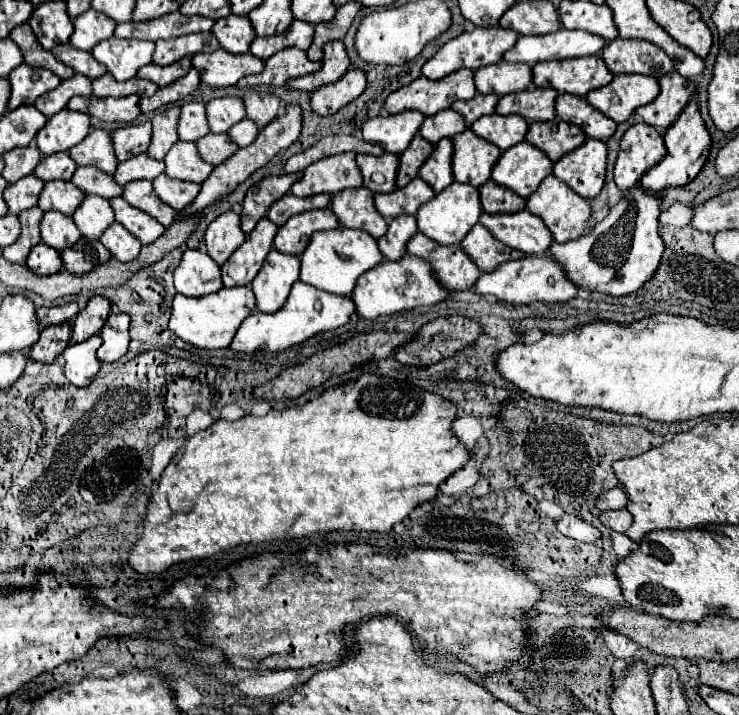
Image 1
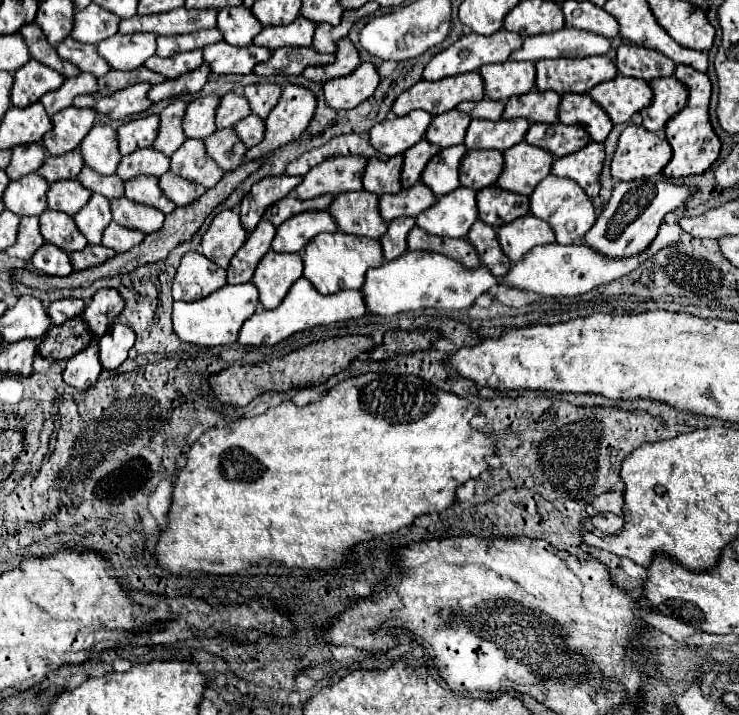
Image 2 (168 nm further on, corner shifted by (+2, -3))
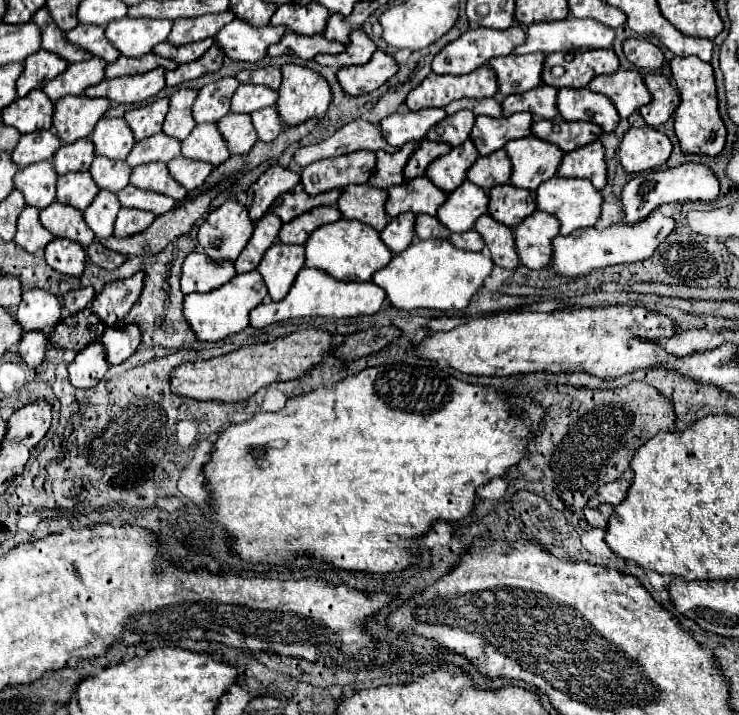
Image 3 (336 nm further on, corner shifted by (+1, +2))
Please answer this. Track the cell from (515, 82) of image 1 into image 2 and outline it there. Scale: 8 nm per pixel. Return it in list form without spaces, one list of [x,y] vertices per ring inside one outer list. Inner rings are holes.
[[[505,61],[483,65],[479,73],[485,81],[487,97],[495,101],[529,93],[535,87],[535,63],[531,61]]]

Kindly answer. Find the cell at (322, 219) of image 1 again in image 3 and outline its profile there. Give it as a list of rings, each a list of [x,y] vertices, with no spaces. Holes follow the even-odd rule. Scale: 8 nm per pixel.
[[[320,206],[320,208],[312,208],[310,212],[304,212],[302,216],[296,216],[294,220],[282,224],[278,240],[282,244],[304,244],[308,240],[308,236],[330,222],[340,220],[342,214],[338,208],[334,206]]]

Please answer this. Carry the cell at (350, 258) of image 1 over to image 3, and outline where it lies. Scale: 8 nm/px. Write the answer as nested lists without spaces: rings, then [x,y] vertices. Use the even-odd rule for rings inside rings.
[[[340,218],[338,222],[316,228],[306,240],[306,266],[328,272],[336,280],[370,280],[378,268],[384,268],[392,260],[392,252],[380,240],[380,234],[370,226]]]

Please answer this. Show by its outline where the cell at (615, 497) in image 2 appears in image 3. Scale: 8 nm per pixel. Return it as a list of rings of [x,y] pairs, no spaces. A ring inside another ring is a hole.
[[[616,480],[612,484],[604,484],[596,496],[592,496],[592,500],[588,500],[588,508],[596,508],[604,502],[610,502],[610,504],[618,504],[618,500],[624,500],[624,494],[628,490],[628,482],[622,482],[622,480]]]

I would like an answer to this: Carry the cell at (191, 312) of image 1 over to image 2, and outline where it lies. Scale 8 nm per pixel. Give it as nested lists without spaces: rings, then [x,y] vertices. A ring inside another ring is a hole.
[[[249,281],[243,285],[225,285],[219,291],[211,293],[205,299],[195,303],[175,301],[173,305],[173,329],[181,341],[201,345],[201,347],[215,347],[215,345],[231,345],[237,341],[239,329],[245,319],[249,319],[259,305],[259,291]]]

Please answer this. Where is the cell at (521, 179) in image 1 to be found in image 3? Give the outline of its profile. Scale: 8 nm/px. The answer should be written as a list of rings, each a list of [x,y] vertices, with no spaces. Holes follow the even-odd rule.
[[[528,136],[512,140],[504,146],[512,162],[510,184],[524,190],[536,190],[542,182],[556,176],[564,152],[540,138]]]

